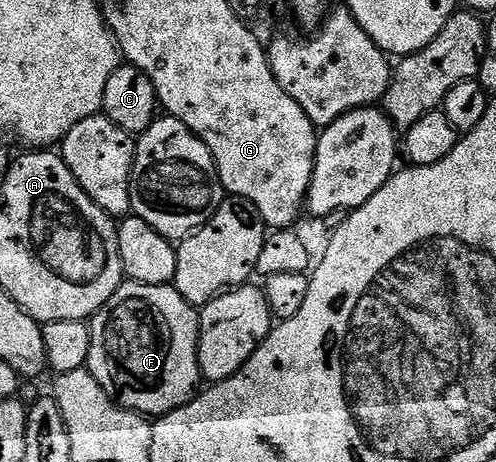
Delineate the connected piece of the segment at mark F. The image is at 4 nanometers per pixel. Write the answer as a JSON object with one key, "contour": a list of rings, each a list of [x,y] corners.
{"contour":[[[121,284],[103,310],[91,317],[90,327],[92,341],[86,367],[120,407],[159,418],[197,396],[202,384],[198,362],[200,313],[172,284]]]}

